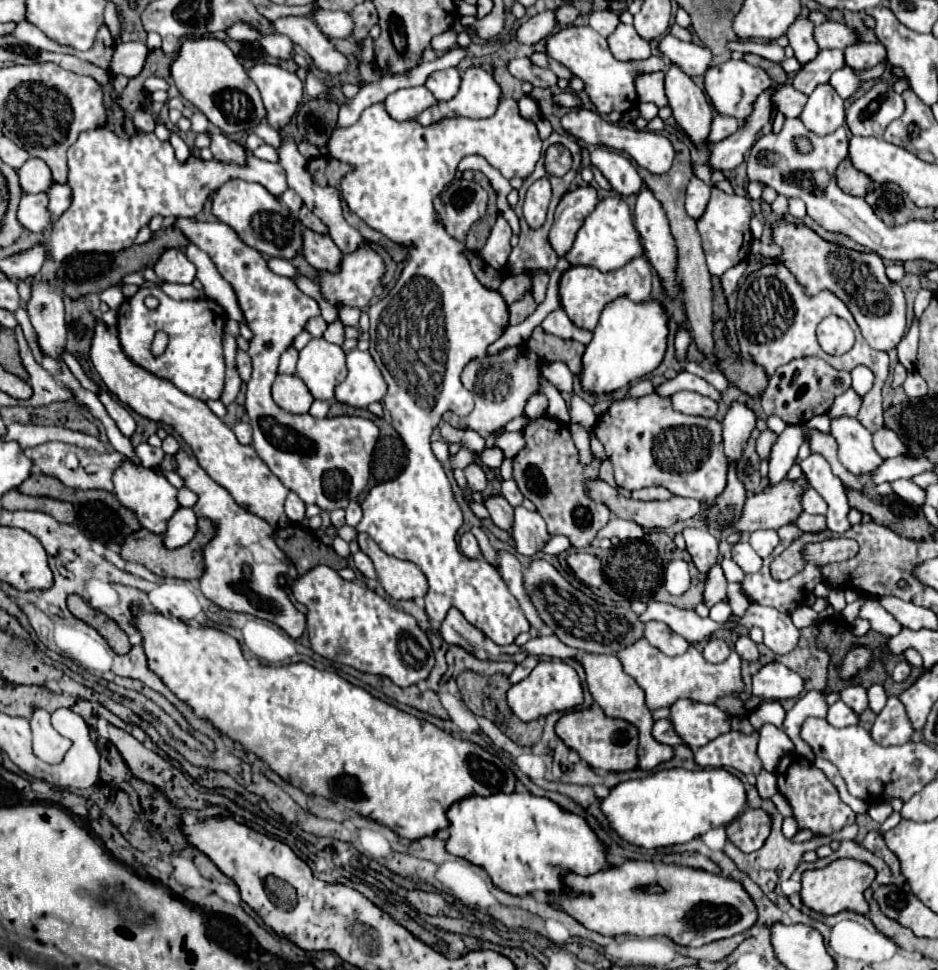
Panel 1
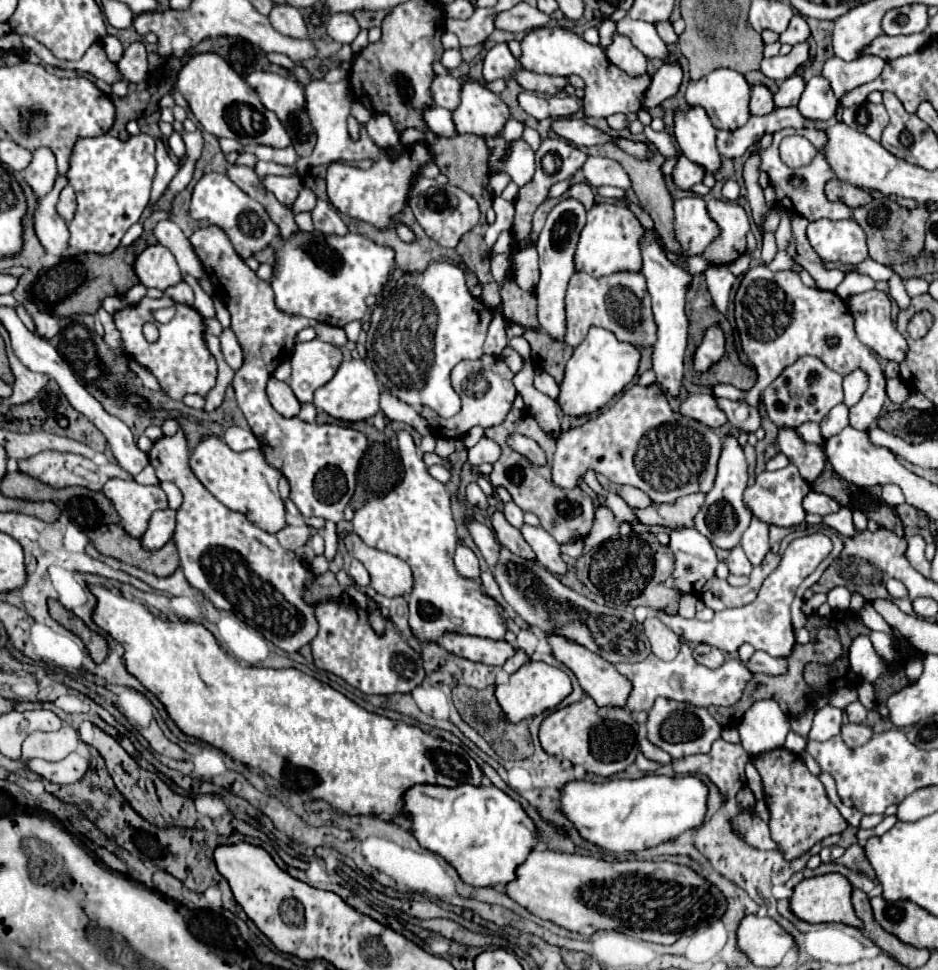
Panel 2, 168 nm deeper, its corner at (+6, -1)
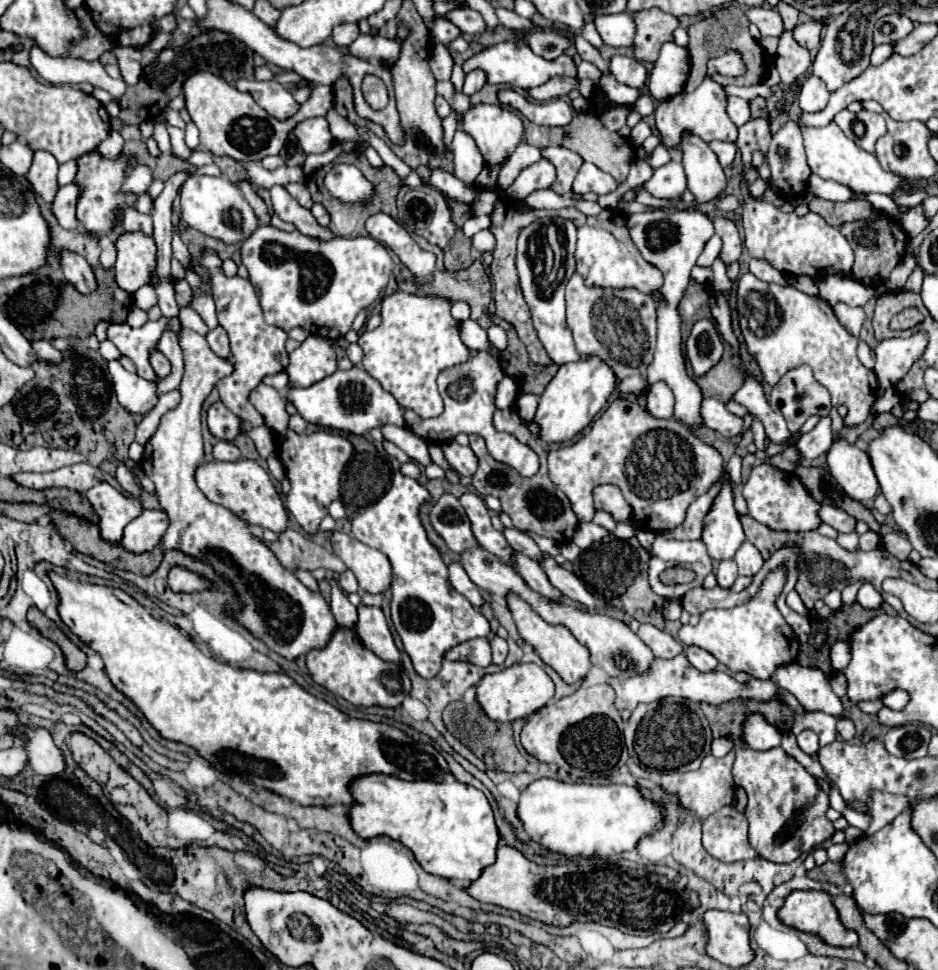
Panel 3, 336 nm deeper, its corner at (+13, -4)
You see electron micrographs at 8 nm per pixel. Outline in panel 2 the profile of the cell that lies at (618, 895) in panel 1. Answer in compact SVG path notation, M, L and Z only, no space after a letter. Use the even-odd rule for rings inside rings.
M533 849L533 853L529 853L529 857L517 865L515 875L515 881L505 885L505 893L513 897L513 901L529 909L529 913L581 935L593 935L599 929L613 929L643 941L671 945L681 935L691 935L697 927L713 923L727 909L727 901L715 885L711 885L705 877L697 875L689 867L669 861L603 861L583 855Z

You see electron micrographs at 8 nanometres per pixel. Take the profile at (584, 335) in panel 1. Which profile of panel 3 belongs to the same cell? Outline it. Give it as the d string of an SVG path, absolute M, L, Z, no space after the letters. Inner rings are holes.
M490 326L490 328L488 328L488 338L490 338L490 342L492 342L498 350L504 350L504 348L506 348L506 332L504 332L504 328L500 328L500 326Z

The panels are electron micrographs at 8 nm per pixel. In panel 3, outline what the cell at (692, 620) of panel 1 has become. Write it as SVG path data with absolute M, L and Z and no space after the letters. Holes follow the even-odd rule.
M778 566L764 578L762 586L758 588L756 596L750 598L750 602L728 610L706 610L696 626L684 624L678 632L680 642L708 650L732 672L744 670L752 678L772 678L774 668L790 664L798 656L798 638L776 608L776 600L786 584L786 574L786 566Z

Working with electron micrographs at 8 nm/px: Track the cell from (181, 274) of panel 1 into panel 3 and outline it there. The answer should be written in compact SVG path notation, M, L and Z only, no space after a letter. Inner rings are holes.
M126 232L116 240L118 260L114 264L116 282L128 294L152 282L156 270L156 244L142 232Z

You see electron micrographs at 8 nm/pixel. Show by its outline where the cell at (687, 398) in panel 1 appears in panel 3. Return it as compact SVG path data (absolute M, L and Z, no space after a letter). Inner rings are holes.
M704 398L700 416L704 420L704 426L710 430L718 430L726 438L734 438L742 430L742 418L730 414L722 400L718 398Z

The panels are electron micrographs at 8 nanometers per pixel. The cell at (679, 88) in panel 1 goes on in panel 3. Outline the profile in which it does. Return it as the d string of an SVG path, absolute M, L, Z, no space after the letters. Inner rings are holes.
M682 134L680 150L688 178L688 190L696 196L698 202L710 202L718 198L726 186L726 178L708 142L694 134Z

